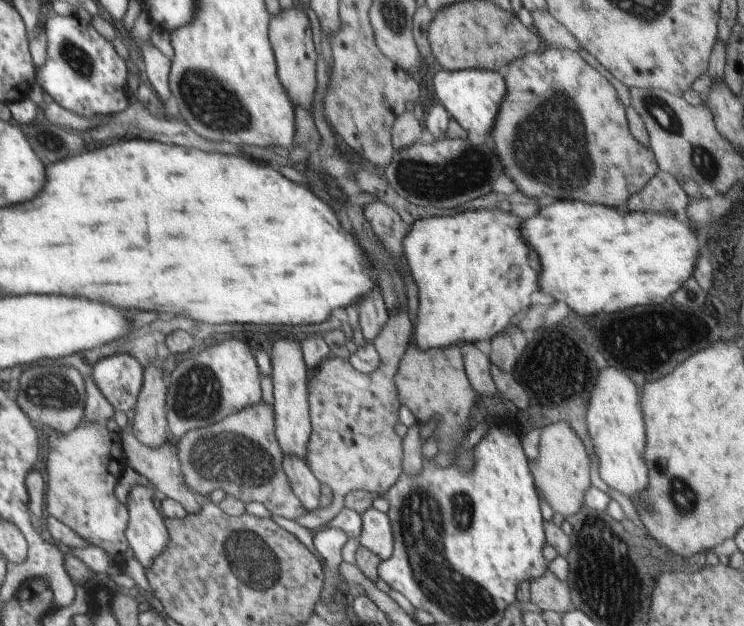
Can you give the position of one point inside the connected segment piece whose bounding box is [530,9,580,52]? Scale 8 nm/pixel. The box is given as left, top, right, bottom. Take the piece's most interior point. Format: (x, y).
(556, 36)

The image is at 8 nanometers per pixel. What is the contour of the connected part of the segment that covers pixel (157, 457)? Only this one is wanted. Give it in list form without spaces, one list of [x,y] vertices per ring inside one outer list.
[[[125,428],[119,432],[118,437],[122,439],[122,448],[124,449],[127,465],[130,468],[145,476],[149,484],[165,494],[166,497],[175,499],[175,502],[181,504],[188,514],[199,512],[200,505],[197,504],[191,490],[187,488],[181,474],[179,456],[177,456],[177,442],[171,443],[167,438],[165,444],[151,448],[151,446],[143,444],[133,432],[129,434]]]

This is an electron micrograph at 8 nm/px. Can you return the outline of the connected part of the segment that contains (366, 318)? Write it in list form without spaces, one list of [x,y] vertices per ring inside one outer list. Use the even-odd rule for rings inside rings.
[[[367,296],[363,298],[363,302],[356,303],[358,307],[358,326],[356,338],[358,341],[372,342],[377,336],[377,332],[383,328],[383,322],[387,320],[388,311],[384,302],[381,302],[381,296],[371,296],[371,300],[367,300]]]

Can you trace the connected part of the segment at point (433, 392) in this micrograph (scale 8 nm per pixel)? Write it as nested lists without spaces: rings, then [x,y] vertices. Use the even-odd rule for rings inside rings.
[[[410,335],[406,350],[399,360],[397,372],[393,376],[393,382],[399,404],[409,409],[418,424],[425,424],[431,418],[437,420],[431,438],[437,442],[439,451],[449,452],[453,456],[452,466],[457,466],[463,472],[471,472],[475,458],[471,456],[471,450],[461,450],[459,442],[469,430],[467,414],[477,402],[477,396],[473,388],[467,384],[467,378],[463,374],[459,347],[429,348],[421,352]]]

